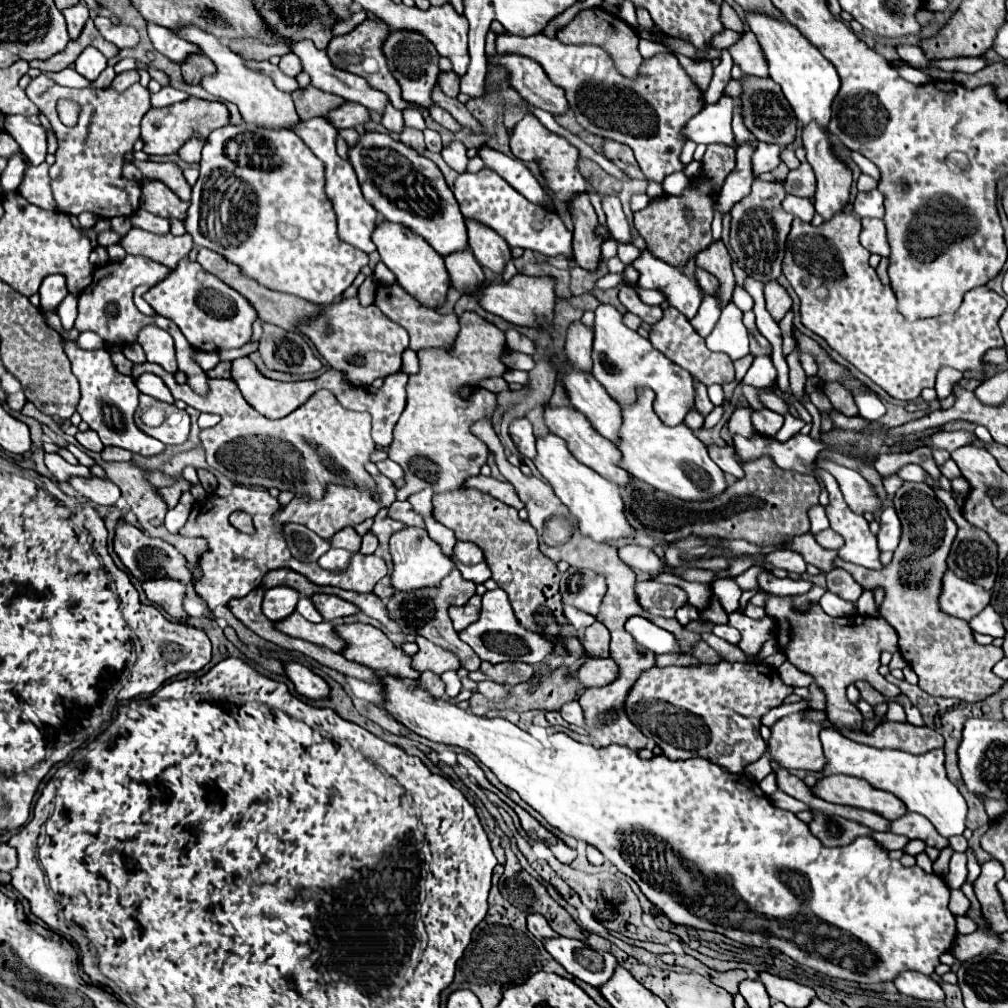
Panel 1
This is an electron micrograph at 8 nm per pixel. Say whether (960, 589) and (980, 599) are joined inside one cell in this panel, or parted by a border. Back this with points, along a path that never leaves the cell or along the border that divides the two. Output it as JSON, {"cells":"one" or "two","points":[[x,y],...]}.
{"cells":"one","points":[[970,594]]}

